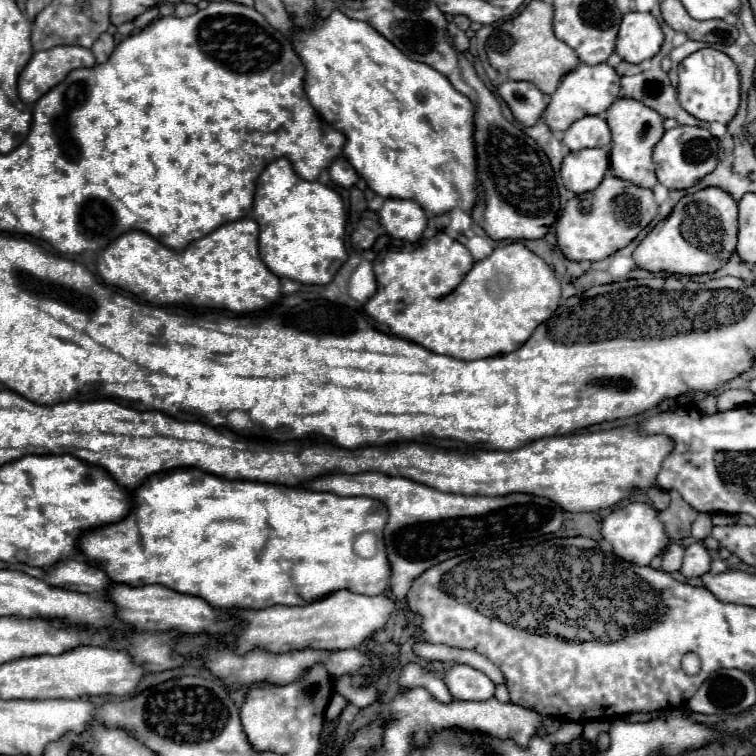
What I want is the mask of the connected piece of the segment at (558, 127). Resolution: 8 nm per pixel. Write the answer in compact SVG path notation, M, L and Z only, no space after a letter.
M580 63L572 73L566 73L562 77L556 93L550 97L544 119L552 131L566 131L580 117L604 113L618 99L618 93L620 93L620 75L616 73L614 67L606 63L598 65Z

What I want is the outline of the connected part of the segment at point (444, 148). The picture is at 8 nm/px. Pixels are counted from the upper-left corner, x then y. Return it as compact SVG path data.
M340 11L318 19L310 31L298 29L294 49L306 67L306 93L312 107L328 125L346 137L344 157L376 195L418 201L432 215L444 215L452 209L472 211L478 203L480 187L474 141L476 109L442 73L426 63L408 59L368 23L352 21Z

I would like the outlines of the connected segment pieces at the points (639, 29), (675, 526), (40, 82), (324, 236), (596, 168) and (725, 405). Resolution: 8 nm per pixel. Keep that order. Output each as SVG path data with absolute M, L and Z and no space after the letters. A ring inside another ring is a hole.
M626 13L616 39L616 53L630 63L652 59L664 43L664 33L652 13Z
M670 491L670 495L672 495L672 503L666 511L658 513L658 519L662 521L668 537L672 541L678 541L678 539L684 539L690 535L690 527L696 519L698 511L692 505L688 505L678 491Z
M52 47L48 51L36 51L32 55L32 59L28 61L28 65L22 69L20 77L18 77L18 93L20 99L28 105L36 103L44 93L48 93L52 87L56 87L60 81L64 81L64 77L72 71L72 69L80 69L80 67L94 67L96 59L92 55L90 49L84 47Z
M274 159L256 181L254 221L260 225L260 257L278 275L306 285L330 283L346 261L346 213L342 197L320 181L300 179L288 159Z
M582 149L570 153L562 161L562 181L566 189L576 195L588 193L600 185L604 175L610 169L610 157L606 149Z
M732 389L732 391L724 391L718 395L718 411L736 409L748 403L754 403L754 393L744 391L744 389Z

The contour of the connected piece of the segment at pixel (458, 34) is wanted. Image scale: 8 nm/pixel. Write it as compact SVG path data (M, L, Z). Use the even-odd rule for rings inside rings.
M450 23L450 25L448 25L448 33L450 33L450 37L454 39L454 47L456 47L460 53L468 51L470 43L468 43L468 37L464 35L464 31L460 31L454 23Z

